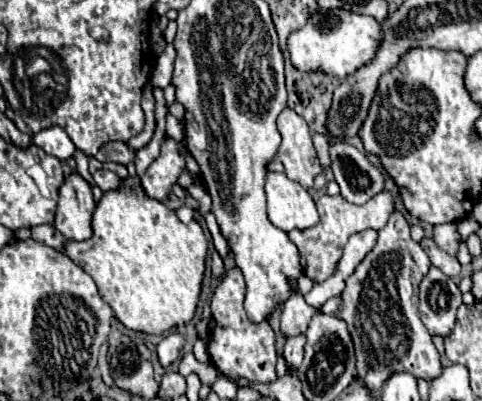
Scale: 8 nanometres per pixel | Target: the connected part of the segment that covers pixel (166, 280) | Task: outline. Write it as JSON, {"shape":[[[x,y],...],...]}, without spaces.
{"shape":[[[138,177],[124,179],[124,185],[116,191],[104,193],[96,205],[92,217],[94,235],[88,241],[66,243],[66,255],[82,267],[98,285],[98,293],[112,307],[116,319],[130,331],[142,331],[148,335],[162,335],[172,327],[192,321],[200,297],[200,287],[206,267],[208,241],[198,221],[182,223],[172,209],[156,199],[148,199],[140,187]]]}

